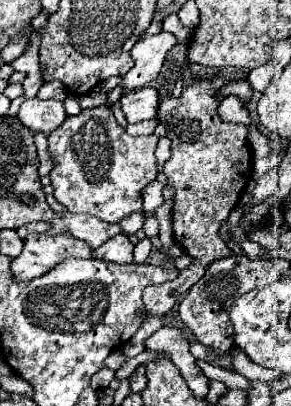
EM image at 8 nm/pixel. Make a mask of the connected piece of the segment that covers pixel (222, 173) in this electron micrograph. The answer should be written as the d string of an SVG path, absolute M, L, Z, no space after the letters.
M243 70L217 74L211 80L197 80L183 88L179 98L163 98L157 106L157 120L165 124L171 138L171 158L163 164L163 174L175 186L173 238L191 256L191 264L179 272L179 278L165 284L147 286L143 304L149 316L165 316L175 302L201 278L209 262L229 256L231 250L219 236L219 226L239 204L251 178L251 146L243 124L221 120L217 114L219 90L233 80L245 80Z

